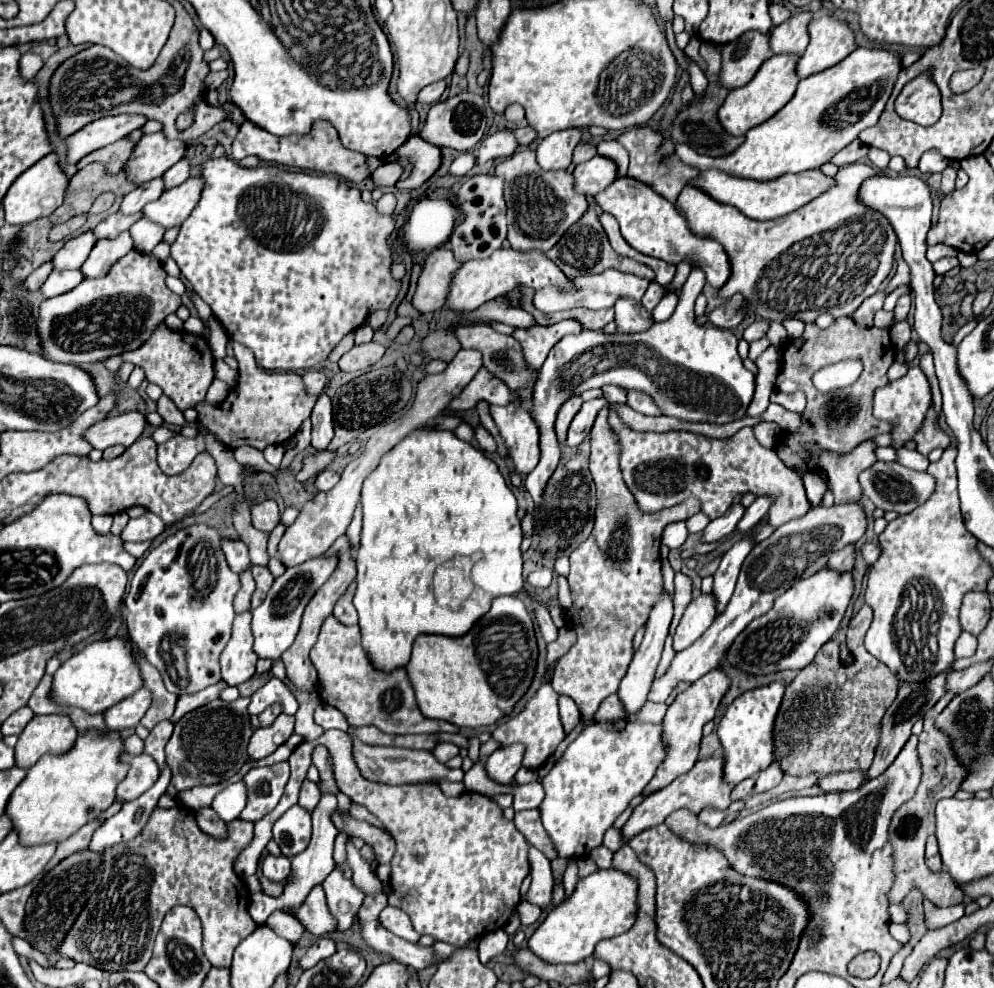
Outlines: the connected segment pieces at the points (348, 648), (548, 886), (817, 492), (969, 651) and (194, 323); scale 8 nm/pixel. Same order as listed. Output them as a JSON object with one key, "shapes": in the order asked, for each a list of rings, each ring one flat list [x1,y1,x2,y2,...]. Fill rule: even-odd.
{"shapes":[[[328,616,320,628,318,640,310,652,310,660,318,670,320,698,338,708,350,726,376,726,388,734,434,734,434,732,458,732,458,726,446,720,426,718,416,704,414,690,406,678,406,670,400,666,392,672,384,672,372,666,372,660,362,648,360,626,346,626]],[[530,844,528,858,530,864,532,864,532,884,530,884,524,900,528,900,530,904,538,904,538,906,542,906,542,908,548,908,548,906,550,906,552,886,554,886,550,860,546,860,544,854,538,852,538,850]],[[806,472,804,474,804,486,806,486,806,494,808,494,808,500,812,502,812,506,818,506,822,500,822,494,826,492,824,482,818,478,818,474]],[[962,632,960,638,956,640,956,658,966,658,976,652,976,636]],[[190,316,183,324,183,330,185,332,200,335,205,329,205,324,200,320,199,317]]]}

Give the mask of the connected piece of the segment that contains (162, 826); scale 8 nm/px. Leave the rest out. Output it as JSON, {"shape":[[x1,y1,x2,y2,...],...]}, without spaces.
{"shape":[[156,808,134,842,118,844,104,850,104,874,98,890,88,898,88,906,82,910,76,926,68,932,64,946,60,946,60,956,70,956,76,962,84,962,102,970,114,970,114,960,118,960,120,970,144,970,152,958,152,946,156,932,164,920,164,914,176,904,184,904,196,910,204,928,204,954,216,968,228,968,232,962,234,948,248,938,256,924,248,914,250,892,244,880,234,872,234,860,254,838,254,822,232,820,226,824,226,836,214,838,204,834,196,824,196,812,186,808]]}

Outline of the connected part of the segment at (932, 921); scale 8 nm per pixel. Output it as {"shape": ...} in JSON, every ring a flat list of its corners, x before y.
{"shape":[[960,902,960,904,950,906,950,908,934,908,930,904,924,904,926,926,928,928,938,928,938,926,944,926,944,924,950,924,950,922,962,918,964,916,964,906,966,906,966,902]]}

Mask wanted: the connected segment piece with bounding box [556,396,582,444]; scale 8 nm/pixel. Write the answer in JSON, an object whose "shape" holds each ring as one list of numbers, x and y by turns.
{"shape":[[570,398,568,402,564,402,564,406,558,410,558,418,556,418,556,434,558,434,558,442,564,444,566,442,566,434,568,434,568,426,572,422,572,418,576,416,576,412,582,406,582,398]]}

